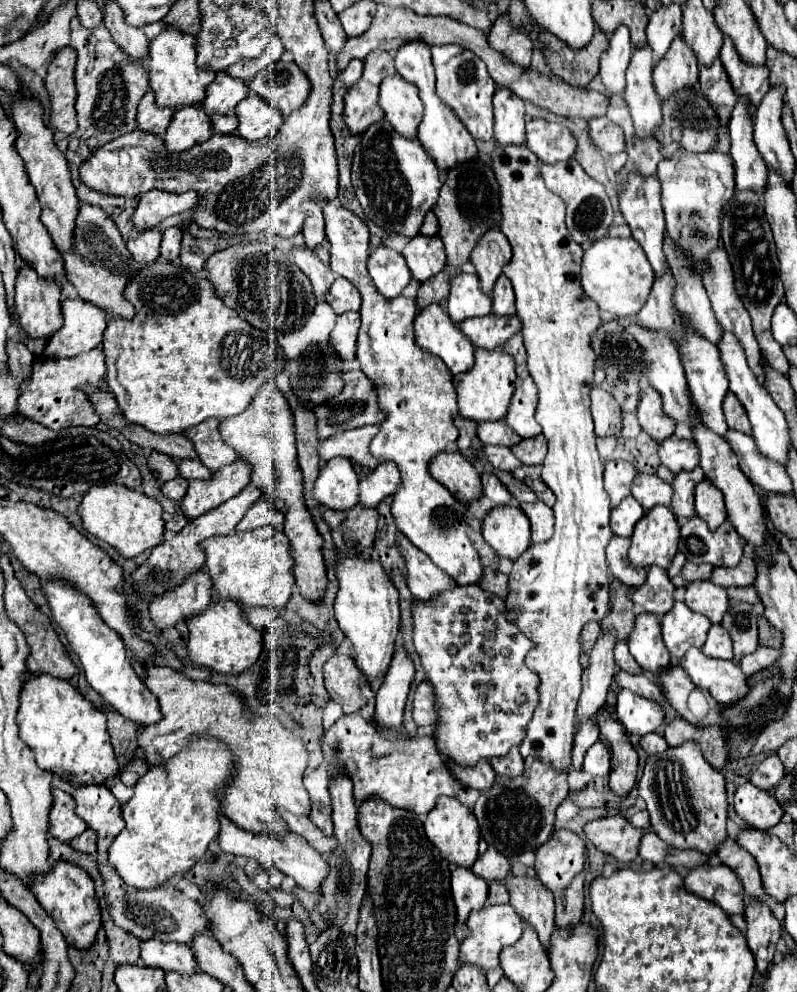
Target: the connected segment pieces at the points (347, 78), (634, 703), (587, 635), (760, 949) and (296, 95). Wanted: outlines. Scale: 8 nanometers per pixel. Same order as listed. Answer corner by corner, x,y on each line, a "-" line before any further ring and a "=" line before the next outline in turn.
351,60
349,66
337,74
337,80
345,82
347,86
353,86
359,78
361,78
361,72
363,72
363,62
361,60
=
619,690
615,708
617,720
625,726
627,734
645,736
649,732
655,732
665,718
665,712
657,702
641,698
629,690
=
589,622
585,624
585,628
581,630
581,666
585,668
589,664
589,654
595,646
595,640
599,638
601,634
601,626
597,622
=
749,900
743,916
747,922
745,938
755,956
757,970
765,972
765,968
769,966
769,962
775,956
775,946
781,936
781,924
773,916
773,912
765,904
765,900
761,900
761,904
757,904
757,900
=
275,62
257,74
249,82
249,88
277,106
287,118
293,110
305,104
311,92
311,82
295,62

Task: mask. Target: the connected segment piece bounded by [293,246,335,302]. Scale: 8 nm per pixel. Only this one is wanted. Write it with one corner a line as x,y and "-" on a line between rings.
293,246
293,258
295,258
295,264
309,276
317,300
323,302
323,294
329,290
331,282
335,280
331,268
323,264
317,258
317,254
313,254
313,250
307,246

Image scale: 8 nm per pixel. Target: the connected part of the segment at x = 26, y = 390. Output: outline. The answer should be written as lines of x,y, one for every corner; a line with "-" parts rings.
91,350
81,356
43,360
33,364
33,372
25,384
21,384
21,396
17,398
17,408
29,420
35,420
51,430
61,430
69,426
95,426
99,416
93,412
89,398
77,390
79,384
105,384
105,354
103,350

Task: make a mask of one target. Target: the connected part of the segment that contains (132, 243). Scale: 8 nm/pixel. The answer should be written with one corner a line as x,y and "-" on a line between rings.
157,228
139,232
137,236
127,240
127,250
131,252
133,260
139,264
151,264
153,260
159,258
159,242
161,242
161,232

